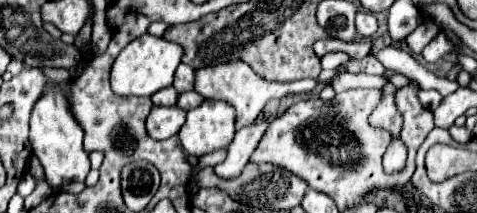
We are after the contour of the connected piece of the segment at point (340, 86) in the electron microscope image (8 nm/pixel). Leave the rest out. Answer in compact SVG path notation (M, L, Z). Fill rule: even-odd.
M345 73L334 76L329 80L329 84L334 87L336 93L343 92L350 88L377 88L381 89L386 80L380 76L367 74Z

